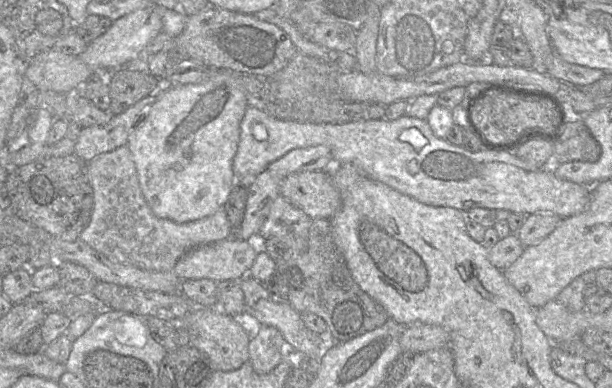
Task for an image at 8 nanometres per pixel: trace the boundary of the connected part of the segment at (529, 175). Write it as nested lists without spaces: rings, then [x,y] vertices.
[[[249,104],[240,125],[238,149],[233,159],[237,183],[246,185],[274,161],[297,148],[323,145],[329,148],[332,165],[348,165],[366,177],[382,182],[413,199],[460,211],[473,208],[504,209],[515,214],[554,213],[568,218],[584,212],[590,203],[590,187],[558,178],[550,167],[537,167],[514,153],[481,150],[470,152],[436,137],[426,120],[402,116],[395,120],[371,119],[351,123],[300,123],[283,121],[266,113],[258,104]]]

